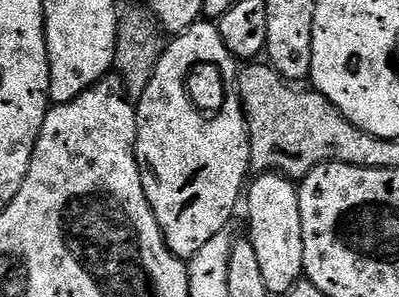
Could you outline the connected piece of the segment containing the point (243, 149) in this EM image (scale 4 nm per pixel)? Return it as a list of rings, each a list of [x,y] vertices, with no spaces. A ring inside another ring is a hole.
[[[201,18],[195,24],[191,24],[185,32],[173,35],[167,41],[161,60],[150,84],[146,87],[146,92],[142,98],[135,101],[136,106],[136,161],[142,174],[142,190],[146,190],[146,198],[154,210],[154,218],[164,235],[164,241],[170,251],[182,261],[189,261],[210,242],[219,232],[225,231],[232,220],[232,215],[236,212],[236,203],[241,203],[242,193],[246,188],[246,181],[250,176],[252,166],[252,147],[248,137],[248,122],[244,118],[244,105],[240,103],[240,68],[236,57],[226,50],[226,42],[222,42],[222,34],[215,23]]]

